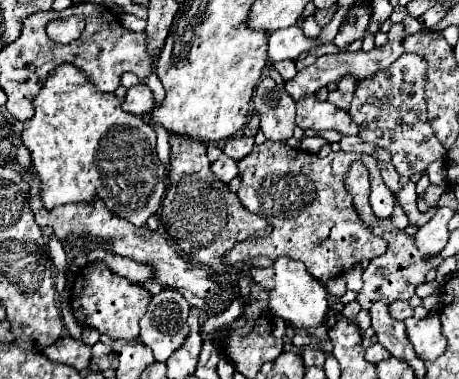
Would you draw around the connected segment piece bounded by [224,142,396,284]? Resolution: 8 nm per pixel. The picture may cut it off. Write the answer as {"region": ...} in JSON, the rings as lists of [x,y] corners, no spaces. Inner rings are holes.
{"region":[[[266,142],[262,146],[254,146],[254,150],[238,162],[242,184],[236,196],[246,210],[268,220],[274,230],[266,240],[246,240],[238,244],[232,254],[224,258],[224,266],[248,262],[248,258],[254,256],[268,256],[272,260],[290,256],[304,262],[308,272],[326,284],[330,278],[348,272],[354,264],[382,256],[388,242],[374,236],[372,230],[364,226],[344,184],[348,166],[354,160],[362,162],[370,172],[370,206],[374,208],[374,214],[378,218],[390,218],[396,200],[384,184],[374,156],[346,154],[340,150],[320,158],[318,154],[290,148],[286,142]]]}

